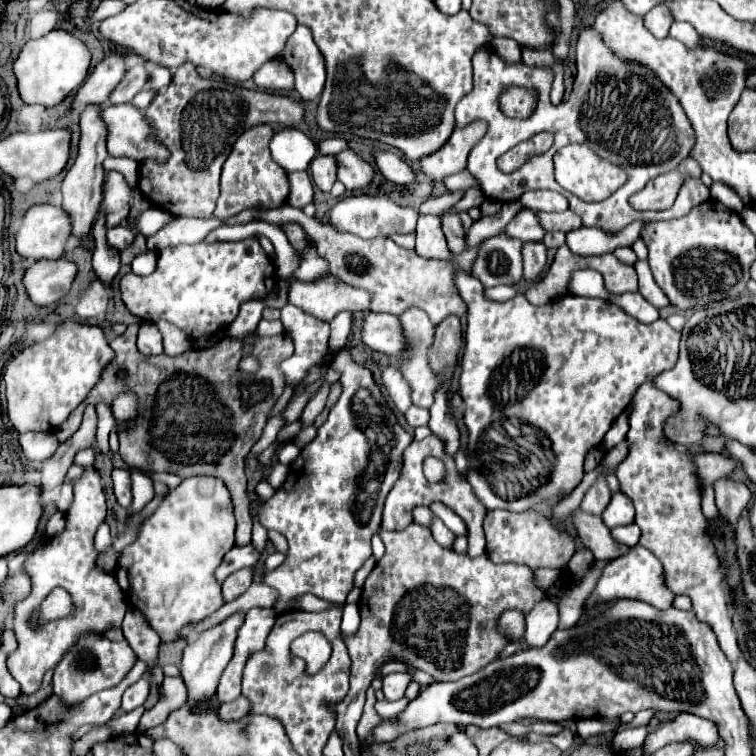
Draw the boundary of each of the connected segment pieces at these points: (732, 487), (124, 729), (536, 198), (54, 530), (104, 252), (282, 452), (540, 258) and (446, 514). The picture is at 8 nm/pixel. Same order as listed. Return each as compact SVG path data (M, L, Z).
M720 478L718 482L714 482L714 490L716 490L716 506L720 514L728 518L730 526L734 526L752 496L750 490L744 484L738 484L730 478Z
M140 706L132 712L114 716L106 726L112 726L116 730L116 734L132 734L136 730L136 726L138 726L144 711L144 706Z
M532 190L532 192L524 192L524 196L520 196L522 206L530 208L530 210L542 210L542 212L564 212L568 210L568 200L552 190Z
M56 512L50 520L48 520L48 524L46 524L46 536L50 538L50 534L60 534L64 530L64 512Z
M100 212L98 218L94 220L92 234L94 234L94 240L96 240L94 260L92 260L94 272L96 272L96 276L102 282L110 284L112 278L120 270L120 252L116 252L114 248L108 248L108 242L106 242L106 216L104 216L104 212Z
M288 441L277 450L277 460L279 463L290 466L300 454L300 451L301 450L293 442Z
M526 242L524 248L524 278L536 282L546 266L546 246L542 242Z
M432 504L430 510L452 530L456 532L456 536L466 536L468 534L468 528L464 524L464 520L460 520L460 516L456 516L450 508L446 508L444 504Z

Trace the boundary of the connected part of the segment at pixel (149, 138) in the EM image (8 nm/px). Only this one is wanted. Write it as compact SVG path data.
M132 104L102 105L102 118L108 126L108 152L110 156L124 156L132 158L136 162L140 160L160 160L164 162L168 158L168 148L164 144L158 144L152 124L148 124L148 118L144 116L144 110L132 106Z

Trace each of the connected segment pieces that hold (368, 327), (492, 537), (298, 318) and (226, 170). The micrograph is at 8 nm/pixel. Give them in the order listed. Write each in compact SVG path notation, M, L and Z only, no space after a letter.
M370 312L364 320L362 340L372 350L396 358L400 358L408 346L408 342L404 340L404 332L400 328L400 318L392 314Z
M490 510L484 520L484 532L486 532L486 554L492 562L518 562L528 564L530 568L556 568L564 570L568 560L574 554L574 540L562 532L554 530L550 520L542 516L540 512L526 510L526 512L508 512L508 510Z
M286 304L282 308L282 318L280 320L282 320L284 328L292 334L294 346L296 346L294 354L288 360L282 360L280 362L280 370L284 374L286 386L296 388L306 378L306 374L310 372L310 368L320 366L324 362L330 362L336 356L336 352L330 354L330 346L328 346L328 340L330 340L330 324L324 322L324 320L320 320L320 318L316 318L316 316L310 316L308 312L304 312L304 310L300 310L300 308L292 306L292 304Z
M260 124L260 126L250 128L236 140L222 168L222 194L214 210L216 218L226 220L240 214L242 210L270 210L286 202L290 184L288 184L284 168L280 168L270 156L268 144L272 136L274 136L274 128L268 124Z

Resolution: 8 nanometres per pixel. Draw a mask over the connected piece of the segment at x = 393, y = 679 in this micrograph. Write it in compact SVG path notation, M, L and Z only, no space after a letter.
M388 674L384 676L384 694L386 694L386 700L400 700L410 684L412 676L410 674Z

